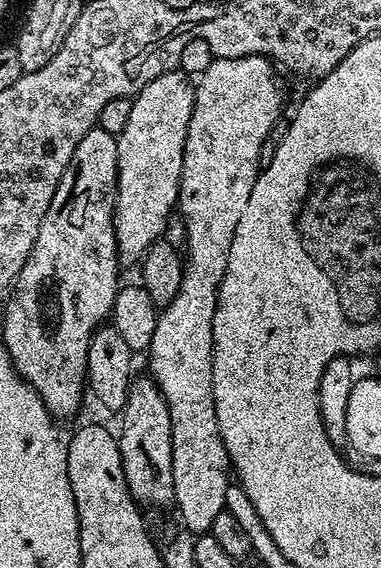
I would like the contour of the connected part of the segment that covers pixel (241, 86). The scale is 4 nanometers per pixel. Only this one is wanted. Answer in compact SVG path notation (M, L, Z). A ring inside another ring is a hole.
M260 54L241 58L213 58L210 68L206 68L206 72L199 75L195 83L196 99L194 112L190 116L190 128L186 132L178 203L178 214L184 217L184 279L178 288L178 296L174 296L174 300L170 300L170 304L160 310L160 319L154 328L154 340L150 340L146 351L147 373L162 392L170 412L176 497L174 506L180 509L179 521L196 536L211 531L214 520L225 510L226 492L230 485L230 463L226 444L218 432L218 416L214 412L212 391L214 312L220 281L226 272L226 260L230 260L230 244L234 244L238 220L242 220L242 212L246 212L246 200L250 200L250 192L262 169L260 153L264 150L264 141L271 136L280 118L280 109L284 106L284 94L280 91L275 69L277 67Z

